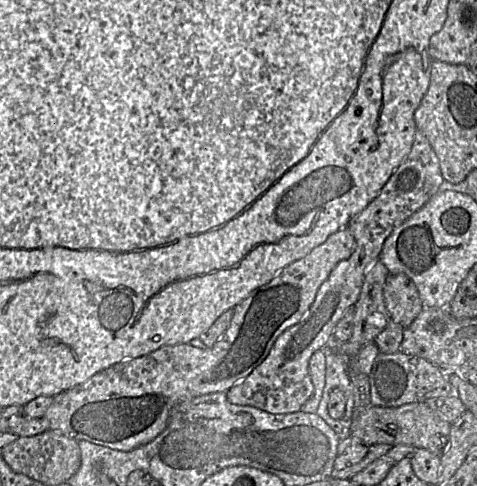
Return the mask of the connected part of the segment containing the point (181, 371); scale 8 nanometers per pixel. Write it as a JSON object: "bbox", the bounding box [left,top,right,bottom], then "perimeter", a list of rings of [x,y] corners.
{"bbox":[42,227,355,452],"perimeter":[[[347,227],[331,234],[308,255],[287,265],[270,282],[252,291],[235,306],[229,327],[212,347],[200,349],[189,343],[162,346],[147,355],[117,363],[86,382],[57,394],[42,417],[46,421],[46,430],[124,452],[148,444],[166,429],[175,407],[195,397],[227,392],[250,375],[268,356],[277,338],[299,322],[331,271],[340,261],[348,259],[354,249],[355,240]]]}

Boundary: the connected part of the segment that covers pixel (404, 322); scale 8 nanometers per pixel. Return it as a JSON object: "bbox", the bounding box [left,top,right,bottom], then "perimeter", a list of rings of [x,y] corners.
{"bbox":[383,274,423,328],"perimeter":[[[388,274],[383,295],[390,320],[404,328],[423,310],[418,290],[405,274]]]}

